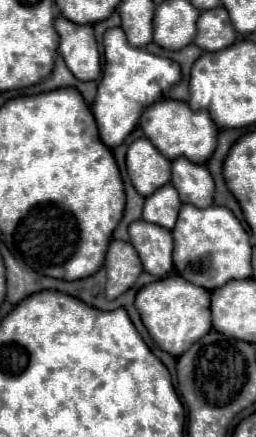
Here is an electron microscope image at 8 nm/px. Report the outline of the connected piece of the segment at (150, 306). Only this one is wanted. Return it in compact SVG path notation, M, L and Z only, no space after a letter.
M172 275L166 279L158 279L154 283L148 283L146 287L142 287L138 291L134 305L142 317L144 327L148 329L150 337L154 339L154 343L162 351L166 351L174 357L188 351L188 345L192 345L192 341L198 341L200 337L204 337L204 333L208 333L212 327L210 291L184 281L184 277L180 277L180 275Z

